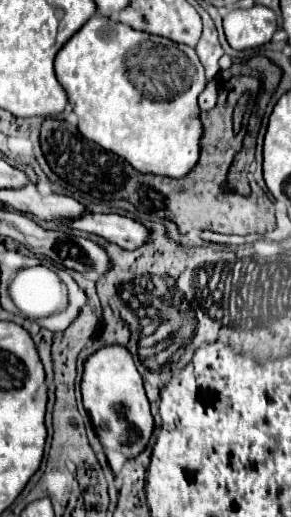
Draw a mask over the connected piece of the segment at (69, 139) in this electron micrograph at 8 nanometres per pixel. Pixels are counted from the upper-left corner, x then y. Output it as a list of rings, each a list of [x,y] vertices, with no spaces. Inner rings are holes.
[[[245,75],[231,77],[219,85],[217,105],[211,111],[201,113],[201,123],[203,123],[201,157],[195,169],[191,169],[191,173],[187,173],[187,177],[181,177],[181,179],[143,175],[135,171],[125,159],[101,149],[93,141],[87,141],[77,131],[75,125],[63,119],[49,117],[41,123],[41,133],[39,133],[41,149],[53,173],[57,173],[63,181],[73,185],[75,189],[95,199],[129,201],[141,213],[151,213],[159,219],[173,221],[179,233],[187,233],[193,229],[199,229],[199,231],[209,229],[209,231],[225,233],[225,235],[249,235],[249,233],[263,235],[275,229],[275,207],[271,201],[253,201],[237,193],[221,195],[221,185],[225,183],[227,171],[233,163],[233,157],[239,153],[241,141],[243,141],[243,131],[241,133],[233,131],[233,109],[239,97],[251,91],[253,85],[259,85],[257,79],[245,77]]]

